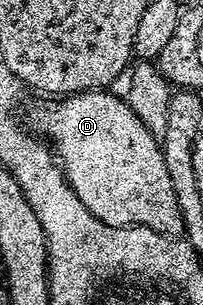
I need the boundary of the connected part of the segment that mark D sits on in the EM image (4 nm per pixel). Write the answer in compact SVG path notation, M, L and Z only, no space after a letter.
M106 89L77 91L74 95L46 101L50 103L36 108L30 115L33 130L48 141L71 189L92 217L110 227L147 227L157 235L181 236L182 213L176 201L176 189L172 189L172 177L168 177L168 165L164 165L159 140L141 123L125 98L110 93Z

